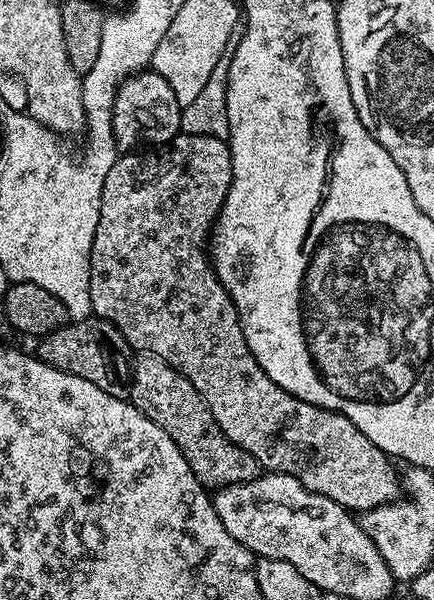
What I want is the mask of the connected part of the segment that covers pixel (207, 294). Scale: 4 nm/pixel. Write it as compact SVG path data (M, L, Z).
M182 131L179 132L178 136L162 145L142 147L137 151L126 151L118 156L116 163L112 163L112 171L108 171L108 175L104 179L104 187L100 195L100 223L96 223L96 235L92 239L92 247L90 248L90 298L92 299L93 312L97 316L103 317L105 321L111 321L124 335L131 350L164 359L164 363L168 363L173 369L180 371L180 375L189 379L192 387L196 387L196 391L212 411L220 431L224 431L224 435L228 439L232 439L232 443L236 443L236 447L251 453L263 470L292 475L308 491L324 495L351 511L375 509L381 505L387 505L389 501L399 500L400 473L394 470L395 462L387 457L384 451L380 451L380 447L376 447L376 443L372 443L372 439L368 439L368 435L364 435L364 431L355 427L343 413L313 405L304 399L296 399L296 395L292 395L288 391L284 391L284 387L272 383L272 379L268 379L268 375L260 367L260 363L256 363L252 351L248 351L248 343L244 339L244 331L234 306L234 300L231 299L226 288L220 283L220 279L214 274L214 266L208 256L208 238L214 228L215 221L218 219L218 213L222 210L222 204L226 198L226 192L230 190L231 183L230 147L221 137L190 134Z

